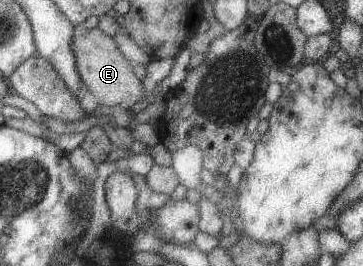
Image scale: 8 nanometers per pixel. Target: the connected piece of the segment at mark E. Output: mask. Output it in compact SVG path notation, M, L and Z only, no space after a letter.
M97 27L91 28L81 35L75 35L73 46L82 83L97 98L98 104L106 107L118 105L130 111L132 105L144 97L143 82L132 72L133 63L122 56L112 36Z

